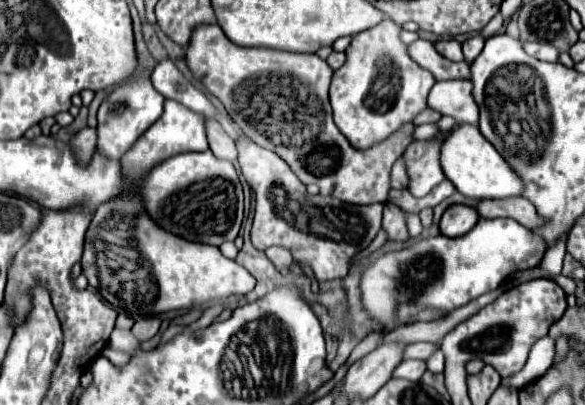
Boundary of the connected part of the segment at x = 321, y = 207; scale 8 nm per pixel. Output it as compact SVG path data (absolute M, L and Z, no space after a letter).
M242 136L238 142L238 162L244 178L256 192L256 216L252 224L252 244L258 250L266 250L270 246L282 246L292 252L292 258L298 264L308 264L318 282L328 282L334 278L344 278L348 274L350 258L364 250L380 232L382 224L382 208L384 204L370 204L370 206L356 206L356 204L342 204L336 198L322 198L322 196L308 196L306 186L294 176L290 166L274 156L274 152L266 148L258 148L258 144L250 142L248 136Z

